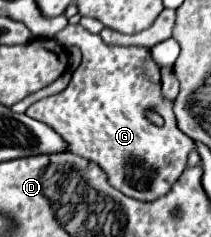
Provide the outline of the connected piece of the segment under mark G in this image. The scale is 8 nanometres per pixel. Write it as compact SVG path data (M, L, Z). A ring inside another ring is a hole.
M69 24L53 39L64 48L77 46L82 50L82 64L72 74L64 92L38 100L26 114L58 130L68 142L70 152L96 162L108 174L110 184L122 194L150 202L170 192L186 168L194 140L176 128L172 102L160 94L160 68L150 58L150 50L108 46L80 24ZM148 110L158 112L166 124L152 124L146 118ZM136 166L142 170L142 178L134 178Z

